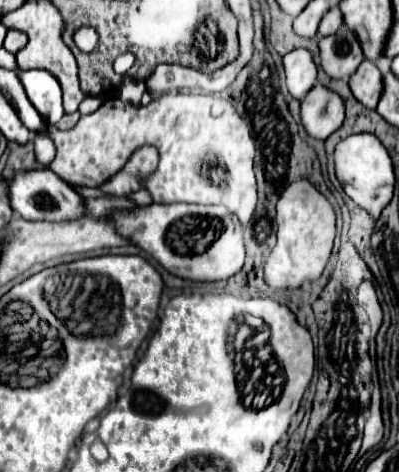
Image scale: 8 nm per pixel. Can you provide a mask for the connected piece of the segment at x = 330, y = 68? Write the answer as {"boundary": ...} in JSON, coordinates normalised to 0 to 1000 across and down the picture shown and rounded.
{"boundary":[[[855,53],[840,74],[799,83],[805,142],[830,167],[870,172],[910,129],[910,108],[890,87],[890,74]]]}

